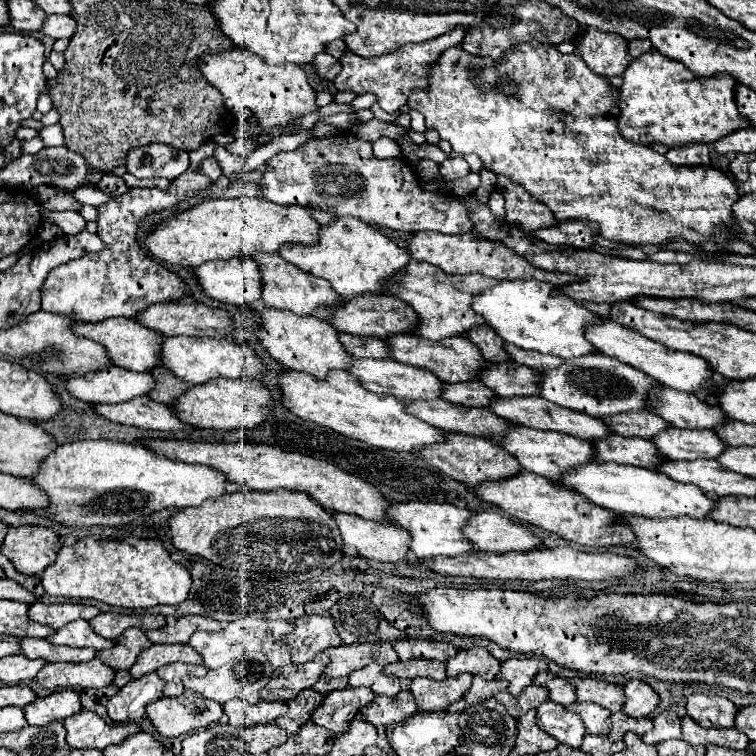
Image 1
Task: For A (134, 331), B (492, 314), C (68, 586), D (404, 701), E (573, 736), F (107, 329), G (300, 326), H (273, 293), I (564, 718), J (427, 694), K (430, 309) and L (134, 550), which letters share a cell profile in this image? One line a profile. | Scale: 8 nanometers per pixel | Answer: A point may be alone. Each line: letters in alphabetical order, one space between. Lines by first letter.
A F
B
C L
D
E I
G
H
J
K

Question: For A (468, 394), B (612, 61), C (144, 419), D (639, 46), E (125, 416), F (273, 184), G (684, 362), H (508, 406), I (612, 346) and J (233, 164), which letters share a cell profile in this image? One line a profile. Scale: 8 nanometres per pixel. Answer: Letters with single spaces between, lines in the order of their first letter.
A
B
C E
D
F
G I
H
J

